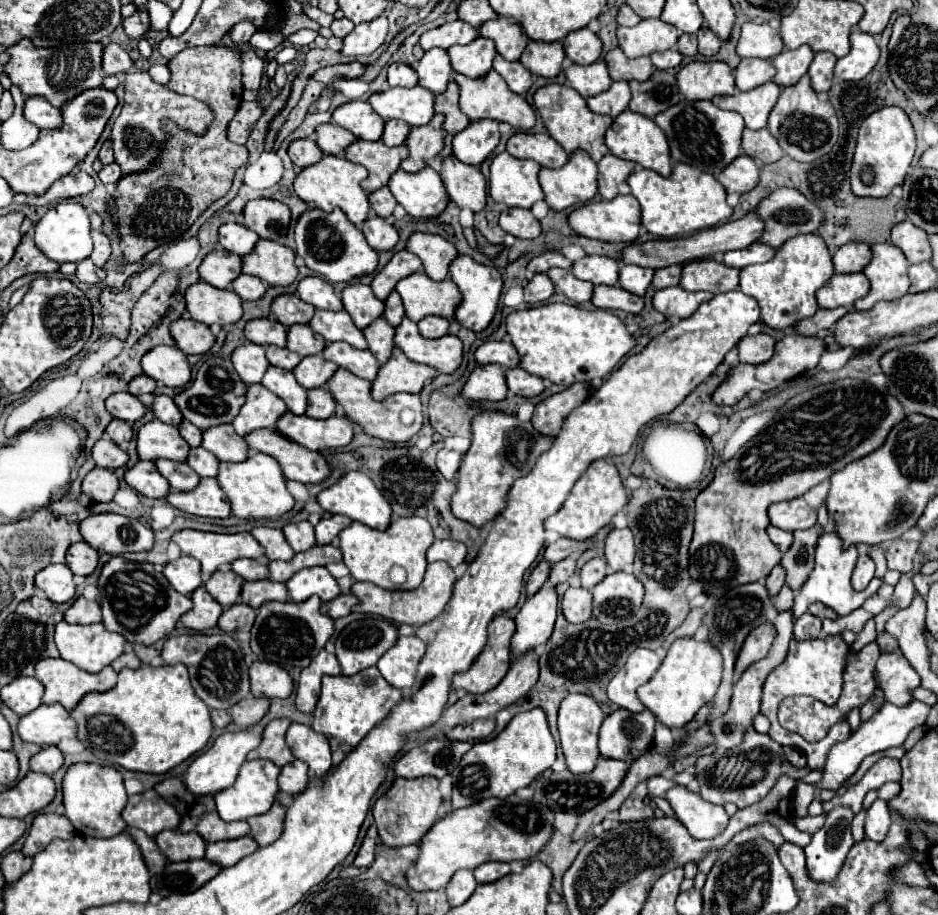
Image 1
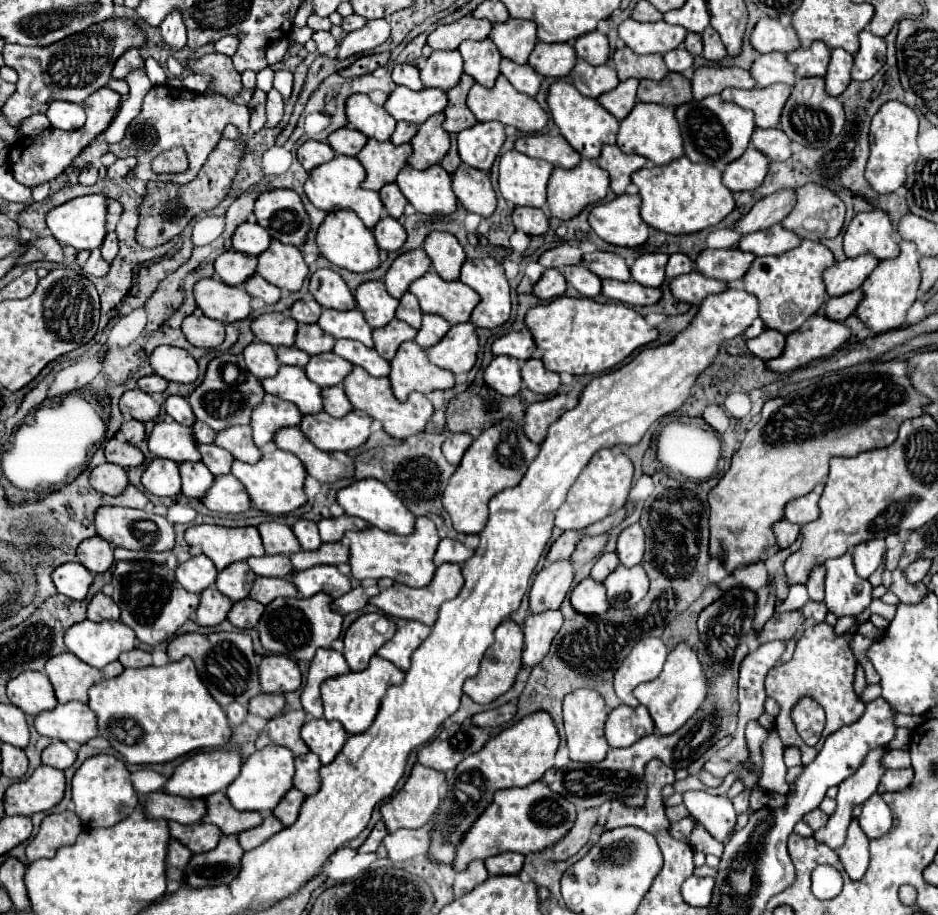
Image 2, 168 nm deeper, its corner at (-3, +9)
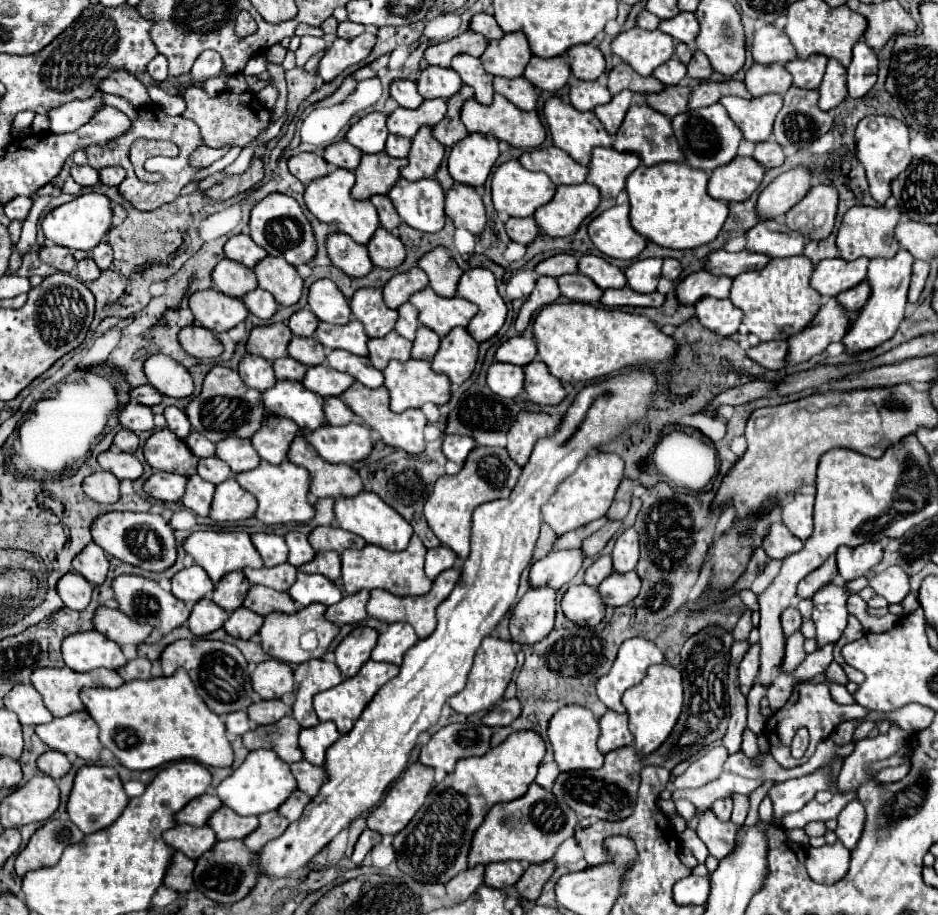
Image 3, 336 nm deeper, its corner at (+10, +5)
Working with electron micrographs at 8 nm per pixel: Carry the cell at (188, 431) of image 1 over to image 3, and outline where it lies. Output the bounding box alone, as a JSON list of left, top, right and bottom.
[184,431,214,457]

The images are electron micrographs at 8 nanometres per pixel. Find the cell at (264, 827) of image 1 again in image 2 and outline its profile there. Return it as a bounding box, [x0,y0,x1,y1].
[275,789,305,827]

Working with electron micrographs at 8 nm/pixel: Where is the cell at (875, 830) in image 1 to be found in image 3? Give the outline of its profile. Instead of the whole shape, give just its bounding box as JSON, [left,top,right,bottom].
[836,799,866,849]

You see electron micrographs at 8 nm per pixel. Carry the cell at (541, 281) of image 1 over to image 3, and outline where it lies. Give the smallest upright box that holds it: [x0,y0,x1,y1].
[516,277,560,333]

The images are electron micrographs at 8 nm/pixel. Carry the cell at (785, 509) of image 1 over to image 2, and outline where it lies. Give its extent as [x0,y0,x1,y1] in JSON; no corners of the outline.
[785,491,819,525]

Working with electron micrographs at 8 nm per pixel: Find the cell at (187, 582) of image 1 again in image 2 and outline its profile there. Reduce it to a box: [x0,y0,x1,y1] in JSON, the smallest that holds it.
[177,555,217,593]

